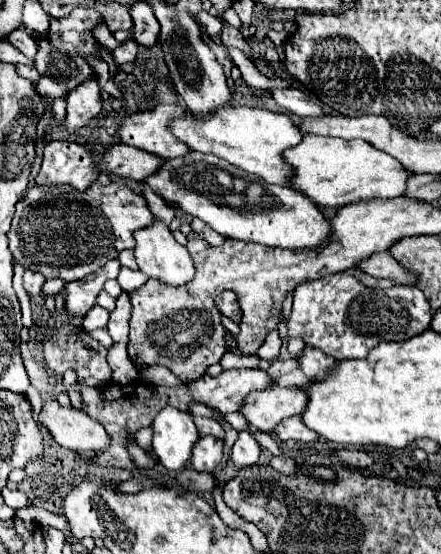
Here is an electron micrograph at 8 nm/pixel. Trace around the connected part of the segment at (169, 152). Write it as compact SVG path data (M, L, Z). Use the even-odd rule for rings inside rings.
M156 105L152 111L122 117L118 135L122 143L154 153L162 159L184 157L192 149L182 143L170 129L172 115L184 115L182 105Z

